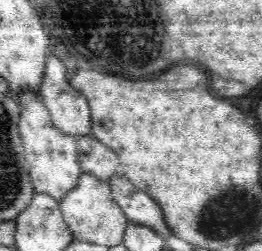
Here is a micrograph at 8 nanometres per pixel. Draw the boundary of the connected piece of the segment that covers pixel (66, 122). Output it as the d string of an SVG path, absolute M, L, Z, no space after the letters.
M54 55L47 59L46 72L44 74L43 83L40 84L39 98L50 111L52 124L58 132L74 137L93 136L91 109L88 105L87 98L77 91L69 83L67 75L69 70L64 67L63 61Z

